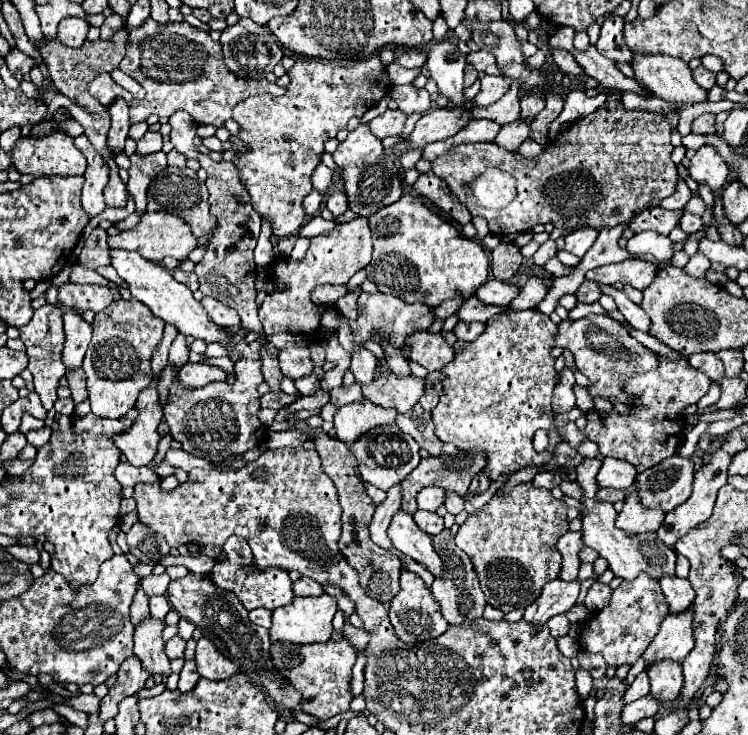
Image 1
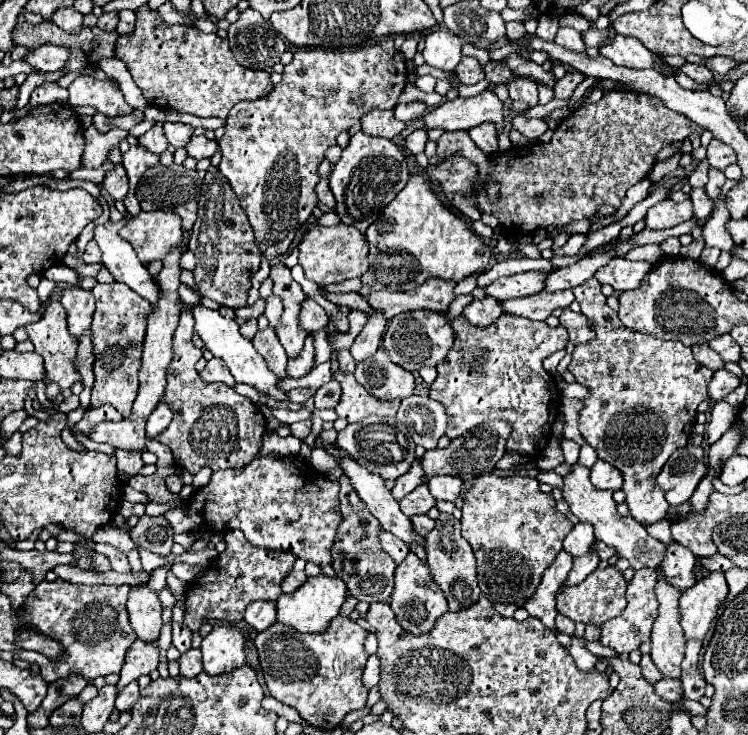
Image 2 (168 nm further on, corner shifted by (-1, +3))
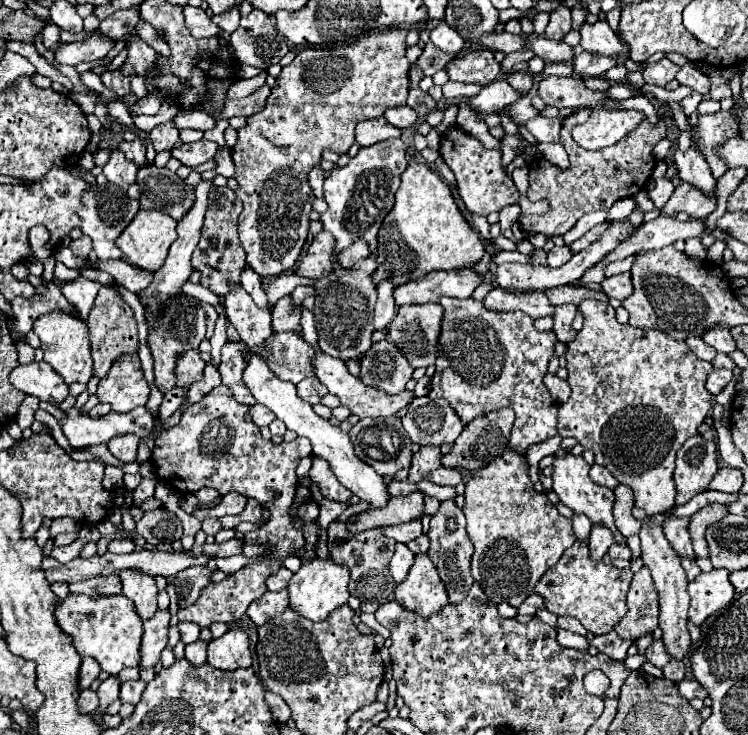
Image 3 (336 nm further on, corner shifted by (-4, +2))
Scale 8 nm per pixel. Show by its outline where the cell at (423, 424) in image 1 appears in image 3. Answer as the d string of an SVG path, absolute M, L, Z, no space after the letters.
M428 396L412 400L408 414L402 418L402 426L410 440L422 446L454 444L464 430L464 422L444 398L430 400Z

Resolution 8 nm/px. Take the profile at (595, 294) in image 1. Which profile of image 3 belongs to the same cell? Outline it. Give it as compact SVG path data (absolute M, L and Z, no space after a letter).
M584 300L580 306L584 316L584 328L568 344L566 368L572 394L558 410L558 434L572 436L584 448L596 454L596 462L612 472L620 484L628 484L634 490L636 506L646 510L648 516L662 514L674 508L674 460L682 444L698 434L698 424L704 422L712 408L712 394L706 390L706 376L712 372L712 364L704 362L692 352L684 340L674 340L666 332L634 328L616 320L614 308L606 302Z

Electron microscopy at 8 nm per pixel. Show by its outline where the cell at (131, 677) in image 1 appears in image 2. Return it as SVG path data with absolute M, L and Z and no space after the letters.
M139 639L129 647L125 655L125 665L121 669L121 679L117 683L117 691L127 687L131 681L137 681L141 675L149 675L159 665L159 649L157 645L149 647L149 643L141 643Z

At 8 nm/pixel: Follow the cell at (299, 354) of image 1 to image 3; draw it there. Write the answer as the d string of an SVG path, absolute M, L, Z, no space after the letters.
M290 296L278 300L272 314L274 332L294 332L300 326L300 308L294 308L290 300L292 300Z

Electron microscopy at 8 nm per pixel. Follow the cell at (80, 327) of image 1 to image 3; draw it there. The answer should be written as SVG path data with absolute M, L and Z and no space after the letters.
M78 276L76 280L70 280L62 286L62 292L64 296L68 298L70 304L74 304L74 308L80 312L80 316L86 320L90 310L92 310L92 304L94 304L94 298L100 290L100 282L96 280L90 280L90 278L84 278L84 276Z

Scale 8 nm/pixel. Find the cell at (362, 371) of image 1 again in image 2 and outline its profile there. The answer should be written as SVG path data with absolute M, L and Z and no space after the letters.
M375 311L373 317L367 321L367 325L361 329L361 333L357 335L353 347L351 347L351 355L357 363L373 357L379 349L379 343L381 343L381 337L383 337L383 331L385 331L385 317Z

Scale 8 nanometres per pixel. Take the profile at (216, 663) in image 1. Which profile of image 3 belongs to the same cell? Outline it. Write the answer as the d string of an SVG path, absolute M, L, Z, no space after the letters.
M230 628L222 638L214 638L208 644L208 664L218 670L238 670L252 664L248 648L248 634L240 628Z

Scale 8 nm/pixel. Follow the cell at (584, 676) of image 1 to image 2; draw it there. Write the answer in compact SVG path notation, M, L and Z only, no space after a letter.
M573 637L573 643L571 643L569 653L571 653L571 657L575 659L575 665L577 665L579 671L583 671L583 673L593 671L595 663L597 663L597 657L583 647L583 641L581 641L579 637Z

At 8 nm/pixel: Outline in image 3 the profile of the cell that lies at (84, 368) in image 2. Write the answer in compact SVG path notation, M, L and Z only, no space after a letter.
M102 286L96 300L94 308L86 320L88 330L90 330L90 342L92 342L92 358L94 358L94 374L98 378L104 378L108 370L112 368L114 360L118 360L124 354L136 354L138 352L138 330L136 330L136 318L134 310L122 300L118 292L114 292L108 286Z

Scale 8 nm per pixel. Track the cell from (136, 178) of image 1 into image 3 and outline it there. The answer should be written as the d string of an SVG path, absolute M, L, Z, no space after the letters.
M136 138L136 140L132 140L132 142L126 142L126 140L122 140L120 144L118 144L118 148L128 156L128 160L132 160L132 162L136 162L140 168L142 166L146 166L144 164L144 140L142 138Z

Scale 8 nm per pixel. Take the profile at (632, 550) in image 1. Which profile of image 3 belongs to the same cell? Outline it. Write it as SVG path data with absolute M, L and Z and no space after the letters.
M568 452L566 456L558 458L554 456L554 462L552 462L552 490L558 494L558 498L568 506L572 508L574 512L578 514L586 514L592 522L598 522L598 524L608 524L608 528L614 530L614 536L616 536L616 542L618 544L624 544L626 538L616 530L614 526L614 516L612 516L612 506L614 506L614 492L606 486L600 486L596 482L590 480L588 476L588 470L590 470L590 464L582 458L582 456L574 456L572 452Z

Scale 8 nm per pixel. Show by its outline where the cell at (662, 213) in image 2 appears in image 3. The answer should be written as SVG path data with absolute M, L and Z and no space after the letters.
M680 182L680 186L674 190L666 206L662 208L662 214L672 216L676 212L686 212L690 218L702 218L706 220L716 210L716 194L704 194L700 188L694 188L688 182Z

